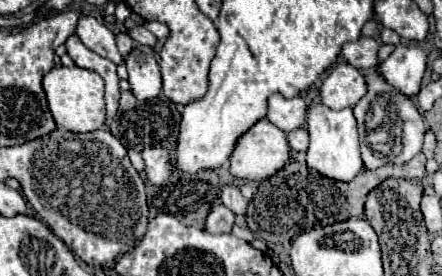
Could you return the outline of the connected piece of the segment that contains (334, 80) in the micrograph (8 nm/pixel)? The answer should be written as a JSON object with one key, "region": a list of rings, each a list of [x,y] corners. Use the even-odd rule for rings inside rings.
{"region":[[[338,63],[320,85],[320,103],[330,109],[354,107],[364,93],[364,73],[348,63]]]}

